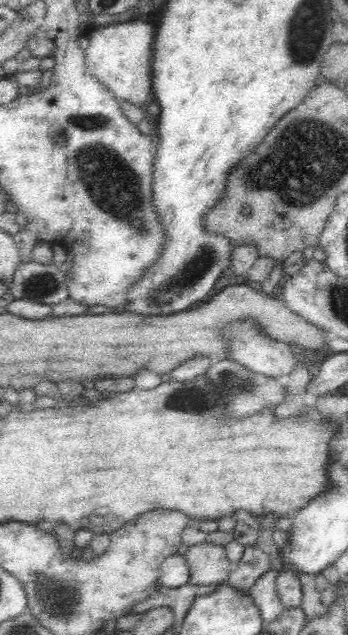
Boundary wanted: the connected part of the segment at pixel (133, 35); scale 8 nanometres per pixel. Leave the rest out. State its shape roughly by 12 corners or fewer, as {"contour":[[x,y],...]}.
{"contour":[[154,27],[89,28],[86,73],[120,101],[150,103]]}

